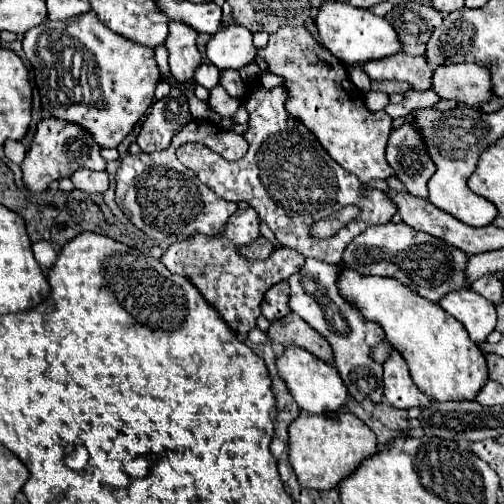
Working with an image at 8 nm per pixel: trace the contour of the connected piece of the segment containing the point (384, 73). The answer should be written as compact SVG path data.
M396 53L388 61L368 61L362 67L372 81L404 81L414 91L428 91L432 87L432 69L424 57Z

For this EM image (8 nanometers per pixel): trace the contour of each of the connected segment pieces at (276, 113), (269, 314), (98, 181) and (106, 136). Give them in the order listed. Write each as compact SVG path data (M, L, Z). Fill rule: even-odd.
M260 83L248 85L246 95L242 97L242 105L248 111L248 129L244 139L250 147L242 161L224 161L218 153L200 143L180 145L176 149L176 157L182 161L182 165L194 171L196 177L218 197L232 203L244 201L254 207L260 221L272 229L280 245L286 245L304 257L314 257L326 263L340 263L342 253L352 237L360 235L366 227L388 223L398 209L388 199L388 195L378 189L370 189L364 197L360 197L360 179L342 169L324 151L310 129L284 109L286 99L288 93L284 87L264 89ZM344 205L360 205L362 217L350 221L344 229L340 229L340 233L336 233L336 237L330 237L328 241L312 241L312 237L308 237L308 225L320 221L320 217L328 217L328 213L334 213Z
M280 283L280 285L274 285L266 295L264 295L264 301L262 301L262 315L272 323L276 319L282 319L284 315L288 315L290 309L288 309L288 283Z
M78 169L72 177L72 183L76 189L84 193L106 193L108 191L108 173L96 173L88 169Z
M92 11L72 21L44 21L24 35L22 45L34 71L34 83L40 91L42 115L80 125L102 149L118 147L118 143L134 129L140 117L146 115L154 103L154 89L160 81L154 49L114 33L104 23L100 23Z

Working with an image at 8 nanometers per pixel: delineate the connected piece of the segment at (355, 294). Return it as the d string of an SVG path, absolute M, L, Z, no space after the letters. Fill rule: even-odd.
M342 269L340 291L348 297L370 321L382 325L386 339L406 359L412 381L432 401L474 401L488 381L486 355L470 341L466 329L454 317L448 317L440 305L424 301L404 289L398 281L384 277L360 277L352 269Z

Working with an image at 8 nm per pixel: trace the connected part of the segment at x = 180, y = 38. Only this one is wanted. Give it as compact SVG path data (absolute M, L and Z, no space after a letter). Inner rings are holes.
M170 21L166 47L170 53L170 71L178 81L194 81L194 71L202 65L202 55L196 49L196 33L188 25Z

